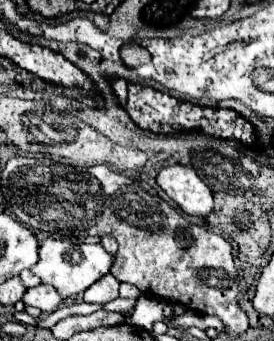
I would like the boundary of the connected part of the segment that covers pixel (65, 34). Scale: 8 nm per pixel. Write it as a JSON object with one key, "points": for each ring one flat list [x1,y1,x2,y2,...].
{"points":[[74,18,70,22,58,24,56,40,58,42,88,44,90,48,98,50,104,58,114,58,118,54,118,50,120,50,120,48,114,48,114,52,112,52,110,50,110,36,104,34,102,30,98,30,88,18]]}

